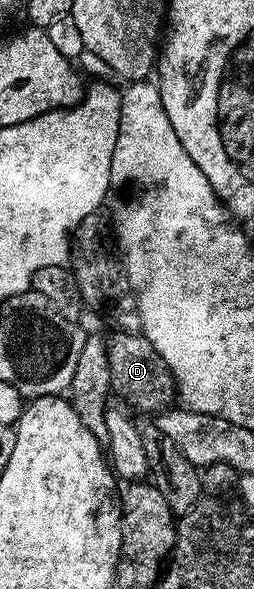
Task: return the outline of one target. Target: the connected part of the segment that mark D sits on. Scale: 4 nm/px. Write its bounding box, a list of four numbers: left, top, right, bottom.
[107,332,178,415]

